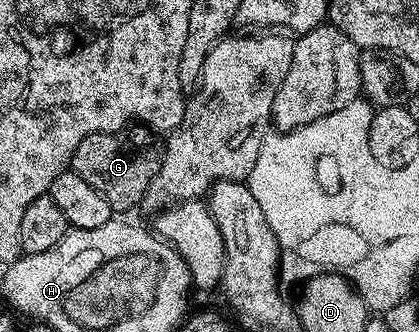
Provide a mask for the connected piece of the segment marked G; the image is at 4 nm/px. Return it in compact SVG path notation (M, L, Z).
M130 125L121 131L97 131L76 145L69 170L84 177L108 201L111 212L130 211L141 204L162 164L163 148L158 139L149 127L141 125Z

